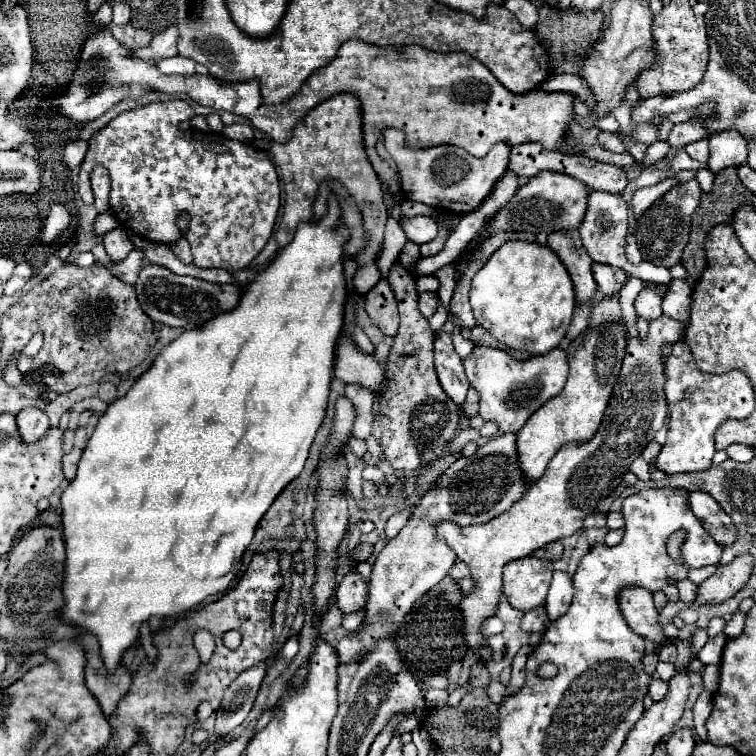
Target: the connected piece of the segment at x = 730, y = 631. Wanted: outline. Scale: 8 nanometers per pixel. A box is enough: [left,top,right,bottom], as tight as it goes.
[725,611,747,639]

